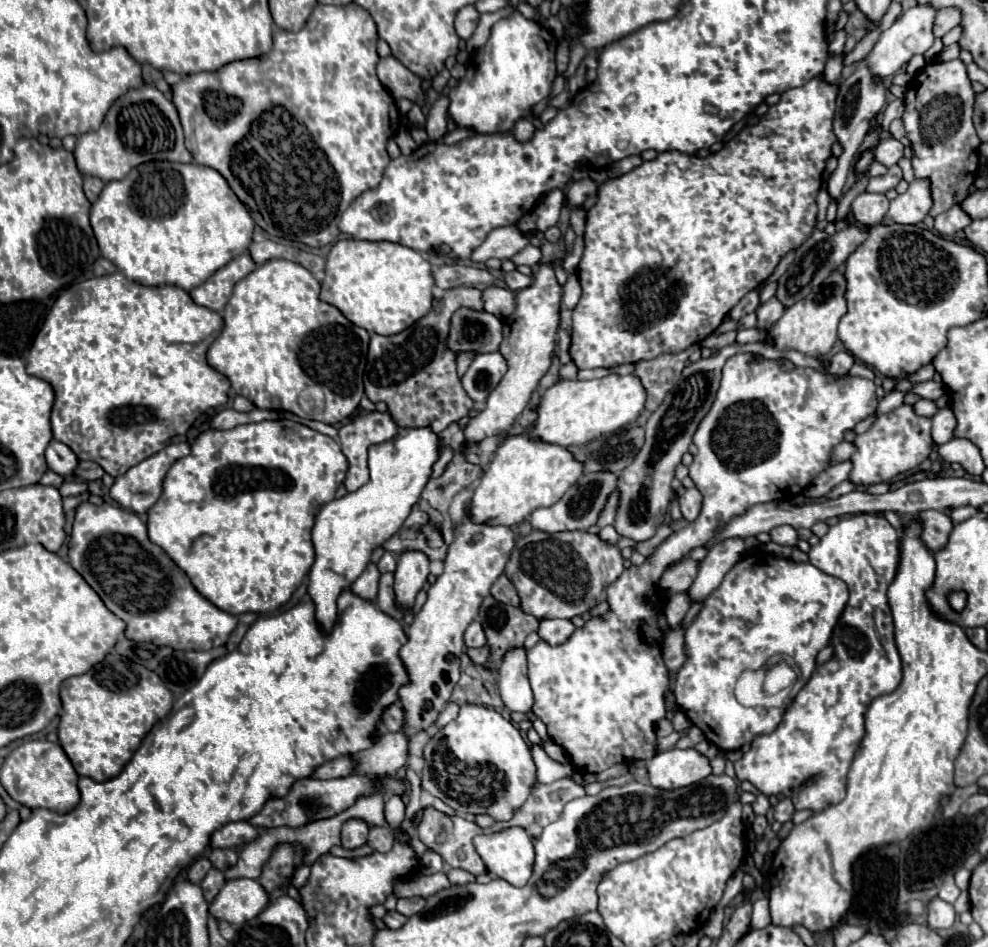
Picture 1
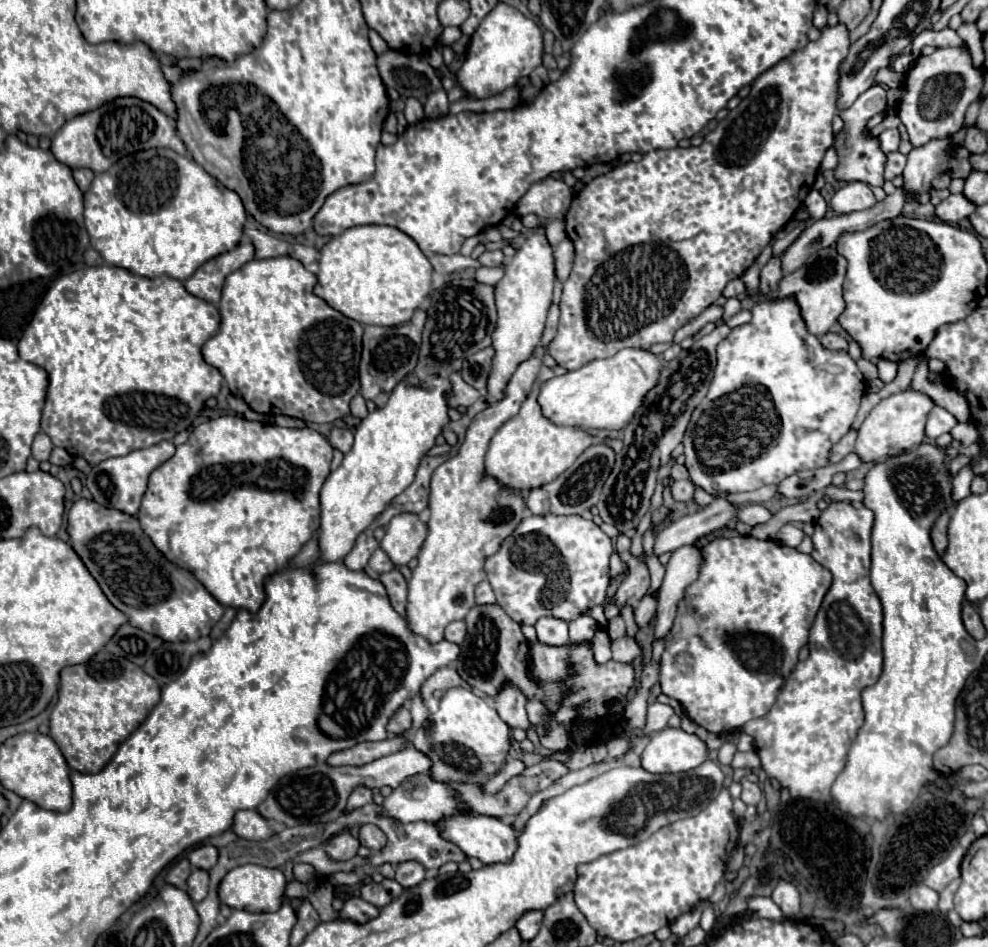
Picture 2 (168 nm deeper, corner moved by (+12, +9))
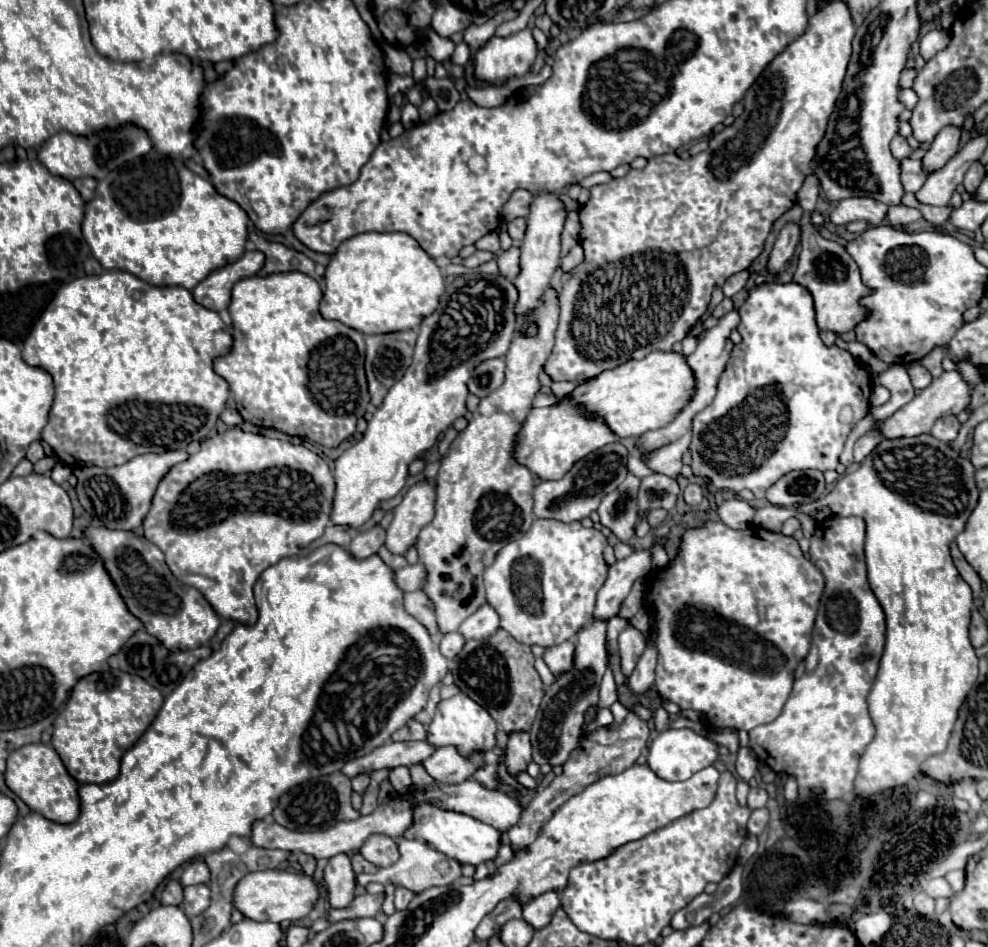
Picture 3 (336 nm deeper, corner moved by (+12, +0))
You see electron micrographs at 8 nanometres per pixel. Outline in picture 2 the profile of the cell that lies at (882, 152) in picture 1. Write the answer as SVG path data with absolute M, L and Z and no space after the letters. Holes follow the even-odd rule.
M886 129L884 133L880 133L878 137L880 141L880 149L884 153L892 153L898 149L898 143L900 143L900 135L898 135L898 129Z

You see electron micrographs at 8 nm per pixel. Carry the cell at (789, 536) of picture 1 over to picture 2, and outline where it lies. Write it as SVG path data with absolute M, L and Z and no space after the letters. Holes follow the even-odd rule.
M746 505L746 507L740 507L738 511L738 519L750 527L756 527L756 525L762 525L766 523L768 519L772 517L772 513L762 507L762 505Z

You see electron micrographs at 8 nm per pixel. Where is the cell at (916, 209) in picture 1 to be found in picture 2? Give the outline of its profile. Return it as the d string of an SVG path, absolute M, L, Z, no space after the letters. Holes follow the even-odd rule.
M936 139L908 153L908 163L904 167L904 185L906 193L910 193L910 201L918 201L922 193L926 193L940 173L948 169L948 147L950 139Z

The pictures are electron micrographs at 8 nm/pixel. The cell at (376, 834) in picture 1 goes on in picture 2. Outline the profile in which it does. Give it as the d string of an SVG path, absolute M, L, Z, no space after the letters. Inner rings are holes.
M362 825L358 837L364 847L374 849L374 851L380 851L386 845L386 835L376 825Z

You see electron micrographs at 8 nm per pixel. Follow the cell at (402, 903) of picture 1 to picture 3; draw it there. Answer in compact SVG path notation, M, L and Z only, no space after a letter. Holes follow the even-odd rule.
M364 894L364 896L356 896L352 900L352 904L348 908L342 908L342 910L328 910L326 912L326 918L328 922L340 922L340 920L354 920L354 918L364 918L364 916L376 916L380 914L380 908L382 908L382 902L384 902L384 894Z

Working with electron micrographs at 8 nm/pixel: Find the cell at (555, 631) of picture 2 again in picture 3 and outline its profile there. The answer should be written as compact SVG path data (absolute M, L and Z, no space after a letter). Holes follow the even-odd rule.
M564 642L560 646L546 648L544 662L548 664L554 676L566 674L566 670L572 670L574 666L574 642Z

